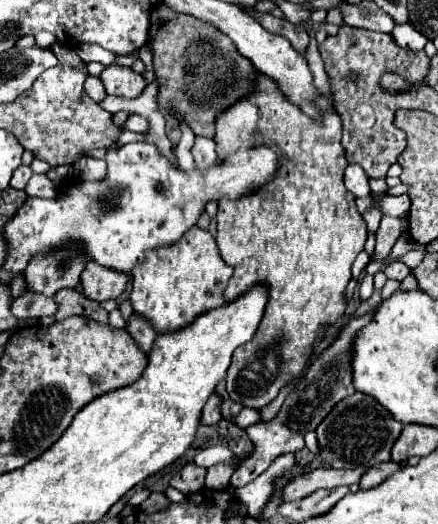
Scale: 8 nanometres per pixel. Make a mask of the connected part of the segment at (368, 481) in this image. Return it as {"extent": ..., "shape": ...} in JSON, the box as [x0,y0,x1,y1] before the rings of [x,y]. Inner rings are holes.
{"extent":[360,462,402,488],"shape":[[[382,462],[380,466],[374,466],[370,470],[364,472],[364,478],[360,478],[360,488],[374,488],[376,484],[382,484],[388,476],[392,476],[402,464],[396,464],[396,462]]]}

